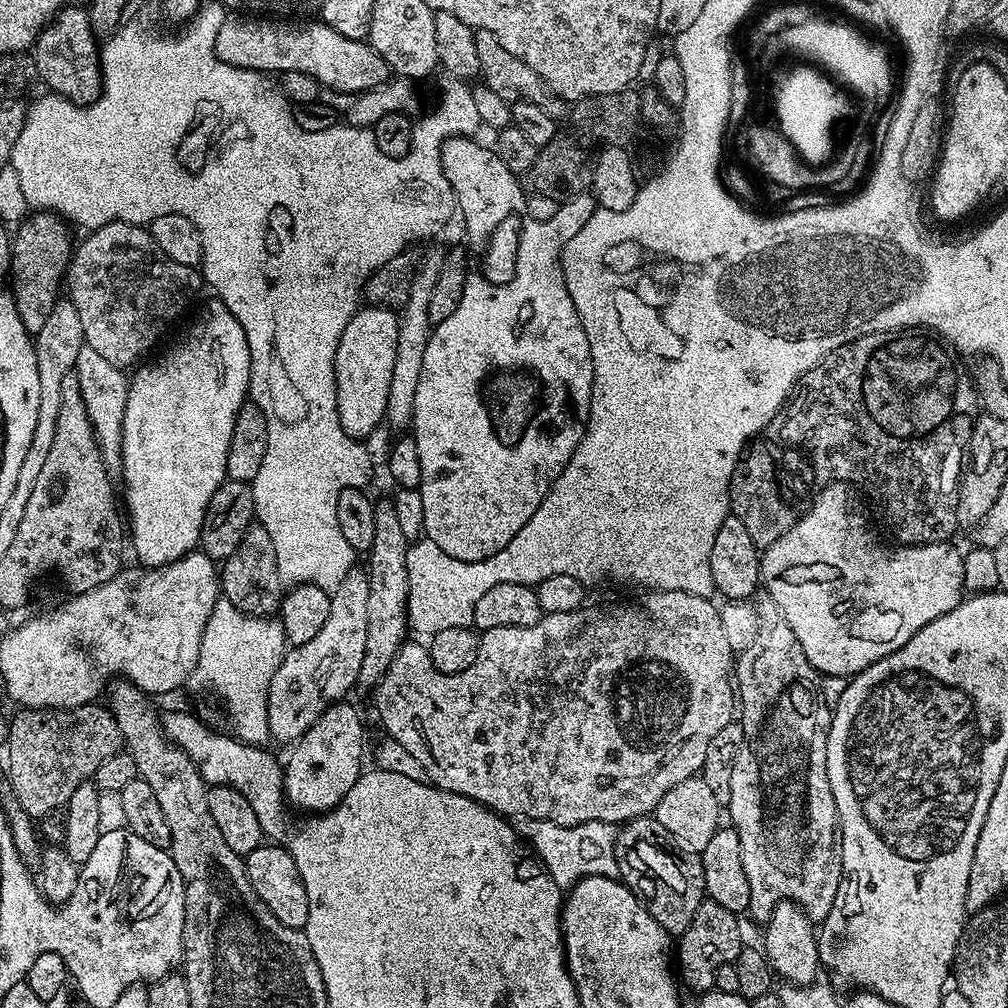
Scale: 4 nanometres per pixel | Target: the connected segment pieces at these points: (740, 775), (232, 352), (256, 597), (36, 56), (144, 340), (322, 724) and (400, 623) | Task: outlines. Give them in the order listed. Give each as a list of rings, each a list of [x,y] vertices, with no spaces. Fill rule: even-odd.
[[[766,594],[755,601],[760,629],[754,637],[754,642],[742,653],[734,664],[734,680],[738,685],[738,720],[744,725],[744,743],[746,750],[736,755],[733,773],[730,777],[730,802],[726,807],[726,816],[730,819],[731,827],[735,828],[738,838],[742,842],[742,870],[746,870],[746,882],[750,882],[750,906],[747,910],[749,917],[767,922],[772,917],[772,911],[782,900],[792,900],[804,909],[808,919],[813,922],[823,922],[830,914],[830,906],[834,906],[834,898],[838,894],[838,886],[844,871],[840,861],[840,837],[838,835],[838,821],[836,818],[836,803],[834,794],[830,790],[830,778],[826,774],[826,742],[828,741],[828,728],[832,725],[833,709],[826,706],[826,698],[822,698],[820,689],[821,673],[806,658],[802,650],[802,642],[794,638],[794,630],[786,622],[782,610]]]
[[[213,302],[208,308],[208,313],[192,328],[185,344],[172,348],[161,360],[153,364],[144,362],[131,373],[128,382],[128,397],[126,398],[126,414],[122,422],[122,473],[124,472],[124,500],[128,503],[126,520],[130,525],[130,548],[136,551],[136,556],[141,565],[146,568],[155,568],[161,564],[170,564],[181,560],[200,543],[200,531],[206,514],[206,506],[210,506],[210,498],[214,498],[214,490],[224,483],[228,471],[226,470],[226,454],[230,450],[230,434],[234,434],[234,418],[238,410],[249,399],[248,383],[250,382],[250,346],[246,338],[246,330],[228,312],[228,307],[219,302]]]
[[[260,522],[253,523],[246,530],[238,550],[230,554],[228,560],[223,561],[218,575],[223,599],[247,616],[271,617],[279,609],[286,591],[286,585],[278,574],[278,558],[274,555],[272,533],[265,525],[263,528]]]
[[[69,6],[60,9],[56,16],[40,31],[30,55],[36,63],[36,75],[39,83],[45,84],[49,93],[63,96],[73,104],[93,104],[102,91],[102,77],[100,75],[100,54],[98,51],[98,37],[92,32],[92,23],[88,20],[87,7],[75,8]]]
[[[112,220],[106,226],[91,229],[85,236],[88,237],[81,244],[79,241],[75,245],[68,264],[66,296],[82,322],[85,345],[102,354],[114,367],[128,370],[147,357],[144,355],[159,342],[160,335],[187,310],[196,291],[202,288],[202,276],[193,265],[166,258],[147,227]]]
[[[337,702],[331,704],[306,732],[291,745],[292,753],[288,756],[288,764],[283,765],[284,769],[284,794],[289,805],[296,808],[305,808],[308,814],[323,814],[331,808],[336,808],[350,794],[350,786],[358,782],[360,773],[365,767],[364,764],[364,724],[356,713],[356,708],[349,702]]]
[[[380,500],[370,512],[372,525],[372,551],[367,553],[366,571],[370,582],[370,602],[367,615],[369,625],[366,629],[366,654],[362,658],[362,670],[360,671],[359,687],[368,690],[375,689],[381,678],[386,674],[390,662],[398,654],[398,650],[406,642],[404,635],[410,632],[410,617],[408,615],[408,549],[410,538],[402,530],[398,523],[398,517],[394,511],[392,500]]]

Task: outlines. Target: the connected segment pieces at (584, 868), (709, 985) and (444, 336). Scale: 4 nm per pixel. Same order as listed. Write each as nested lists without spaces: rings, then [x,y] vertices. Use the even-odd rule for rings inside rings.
[[[517,819],[514,827],[526,841],[533,853],[542,861],[544,869],[561,890],[571,889],[572,885],[588,876],[615,877],[618,873],[616,861],[617,825],[606,822],[586,822],[574,826],[558,826],[549,820]]]
[[[706,898],[702,906],[698,906],[698,914],[694,914],[694,922],[690,922],[688,929],[679,936],[678,972],[683,983],[685,980],[696,994],[715,989],[714,978],[720,967],[736,963],[742,947],[740,924],[736,920],[739,920],[737,913],[726,910],[726,906],[718,906],[718,902]]]
[[[451,136],[440,147],[440,157],[446,182],[450,182],[456,195],[459,215],[464,215],[464,228],[468,231],[466,248],[474,257],[474,263],[468,269],[462,302],[458,302],[450,318],[439,321],[433,327],[430,342],[426,342],[426,355],[422,358],[422,378],[418,378],[418,394],[414,394],[414,414],[410,435],[416,441],[420,451],[422,466],[418,491],[424,511],[423,535],[434,541],[443,552],[450,554],[450,558],[462,562],[478,562],[498,554],[498,550],[505,548],[510,538],[514,538],[514,534],[518,534],[518,530],[522,530],[522,526],[526,526],[526,522],[534,518],[534,510],[542,506],[546,494],[552,488],[552,483],[560,477],[562,470],[570,462],[574,450],[580,445],[581,438],[584,437],[592,397],[594,370],[590,358],[590,342],[586,338],[586,330],[582,330],[582,318],[578,318],[578,310],[574,310],[570,290],[566,290],[560,256],[564,252],[566,242],[570,242],[570,238],[574,238],[574,234],[578,234],[578,230],[582,230],[582,226],[590,222],[592,215],[598,211],[598,205],[595,195],[587,190],[580,196],[565,199],[559,205],[554,218],[535,220],[528,216],[528,196],[521,177],[515,171],[508,169],[506,162],[500,160],[491,147],[483,148],[476,138]]]

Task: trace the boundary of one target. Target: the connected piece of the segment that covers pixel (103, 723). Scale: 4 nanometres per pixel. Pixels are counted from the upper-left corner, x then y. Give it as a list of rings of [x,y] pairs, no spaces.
[[[93,702],[83,704],[77,708],[26,708],[17,711],[16,717],[14,715],[11,717],[6,741],[6,747],[8,747],[8,773],[6,773],[6,779],[10,785],[11,795],[26,810],[28,816],[39,818],[39,816],[48,816],[51,812],[59,813],[64,805],[68,803],[70,794],[74,794],[74,790],[78,790],[78,786],[89,783],[95,777],[98,766],[102,766],[102,762],[106,762],[106,758],[114,758],[114,754],[118,754],[124,748],[124,740],[120,737],[120,731],[116,721],[112,719],[111,711],[107,707],[99,708],[98,705],[99,703]]]

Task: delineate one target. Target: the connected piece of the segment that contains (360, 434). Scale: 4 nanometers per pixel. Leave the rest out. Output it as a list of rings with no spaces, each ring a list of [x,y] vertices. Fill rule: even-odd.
[[[364,306],[357,310],[350,318],[350,322],[346,322],[346,330],[342,330],[342,338],[338,342],[338,350],[334,354],[334,378],[336,379],[336,397],[338,398],[338,418],[342,422],[342,430],[346,430],[346,434],[357,438],[368,438],[372,431],[379,424],[385,423],[384,415],[386,414],[386,398],[390,398],[390,374],[394,370],[394,358],[398,354],[398,326],[400,325],[399,315],[391,308],[382,308],[379,306]]]

